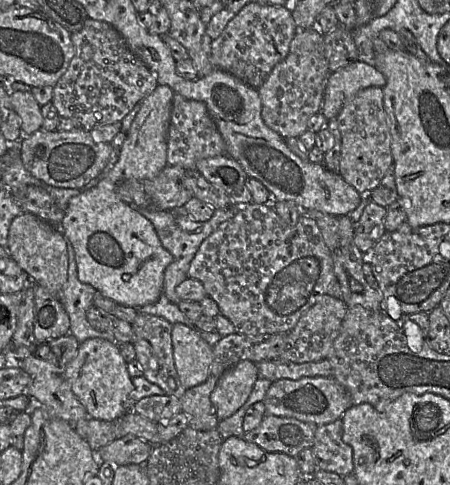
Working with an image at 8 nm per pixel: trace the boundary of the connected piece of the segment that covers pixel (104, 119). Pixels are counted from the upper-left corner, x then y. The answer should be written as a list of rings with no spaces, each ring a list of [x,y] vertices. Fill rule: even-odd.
[[[88,18],[83,28],[71,34],[74,56],[67,71],[53,87],[52,103],[60,117],[70,119],[75,128],[91,132],[99,124],[122,121],[133,107],[158,86],[156,76],[136,57],[122,36],[109,23]]]

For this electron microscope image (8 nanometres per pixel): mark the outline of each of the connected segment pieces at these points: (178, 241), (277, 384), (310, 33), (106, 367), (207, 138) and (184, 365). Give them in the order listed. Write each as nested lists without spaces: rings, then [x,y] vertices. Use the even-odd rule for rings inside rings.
[[[131,203],[130,206],[153,224],[162,246],[173,256],[172,263],[166,268],[164,273],[163,293],[171,303],[178,305],[181,299],[176,293],[176,287],[188,278],[190,263],[198,252],[201,244],[216,231],[221,224],[232,219],[237,209],[234,206],[217,209],[214,211],[210,220],[206,222],[196,222],[185,214],[185,210],[183,214],[175,215],[171,211],[162,211],[155,208],[141,208],[134,203]]]
[[[332,376],[277,380],[269,387],[263,402],[266,414],[295,418],[317,426],[340,419],[353,406],[349,392]]]
[[[316,26],[298,29],[287,56],[274,66],[265,82],[257,89],[262,102],[261,116],[264,123],[284,139],[299,138],[307,131],[308,120],[321,111],[324,89],[331,72],[325,55],[324,35]]]
[[[96,337],[80,343],[76,355],[64,369],[63,376],[90,418],[114,421],[132,410],[130,395],[134,386],[127,363],[115,341]]]
[[[174,93],[167,133],[168,165],[181,166],[188,172],[197,173],[196,164],[199,160],[219,155],[226,155],[226,145],[205,103]]]
[[[182,323],[172,325],[174,362],[186,390],[207,380],[213,362],[213,347],[198,331]]]

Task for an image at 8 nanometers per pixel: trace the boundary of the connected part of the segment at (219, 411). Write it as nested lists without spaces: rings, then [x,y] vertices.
[[[249,360],[238,362],[220,377],[210,395],[219,421],[244,405],[258,378],[257,364]]]

